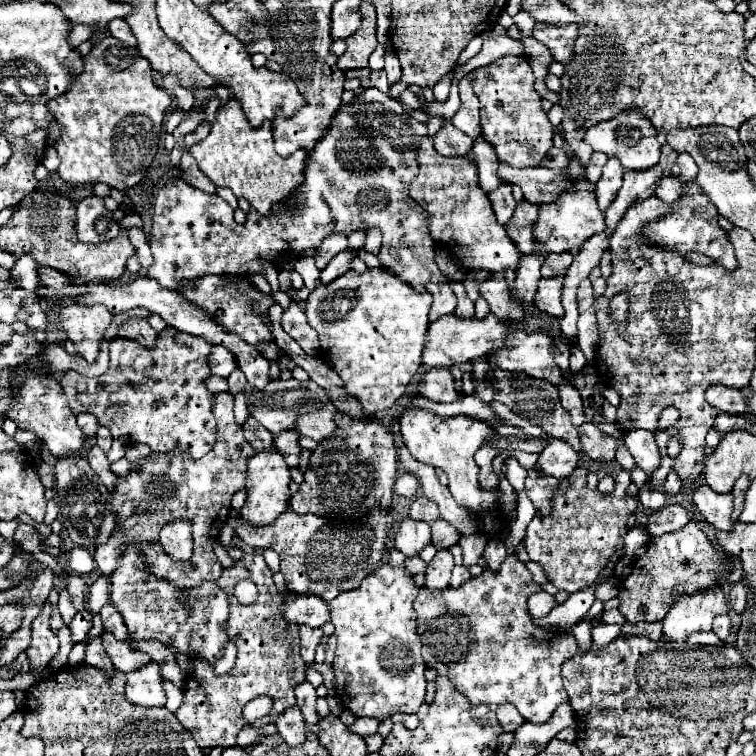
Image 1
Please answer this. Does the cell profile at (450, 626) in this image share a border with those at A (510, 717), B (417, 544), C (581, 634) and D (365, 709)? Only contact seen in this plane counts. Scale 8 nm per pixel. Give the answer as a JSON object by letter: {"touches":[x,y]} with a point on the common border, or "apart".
{"A":{"touches":[516,709]},"B":"apart","C":{"touches":[574,639]},"D":{"touches":[416,629]}}

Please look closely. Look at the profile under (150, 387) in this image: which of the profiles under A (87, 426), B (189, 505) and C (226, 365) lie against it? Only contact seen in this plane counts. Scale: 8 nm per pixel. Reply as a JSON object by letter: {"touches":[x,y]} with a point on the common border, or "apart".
{"A":{"touches":[90,413]},"B":{"touches":[207,452]},"C":{"touches":[208,360]}}

